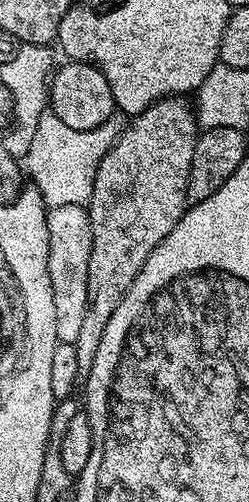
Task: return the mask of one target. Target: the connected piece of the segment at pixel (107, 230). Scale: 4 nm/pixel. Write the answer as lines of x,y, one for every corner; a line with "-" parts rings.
165,97
150,105
142,113
131,116
124,132
115,145
102,157
92,182
92,196
86,204
92,226
92,253
88,266
88,304
82,330
76,338
78,369
81,376
92,373
94,357
100,352
102,333
106,333
106,321
114,317
118,305
134,285
134,277
148,263
150,253
178,225
188,210
188,178
190,165
194,161
194,145
198,138
198,124
193,104
184,97

